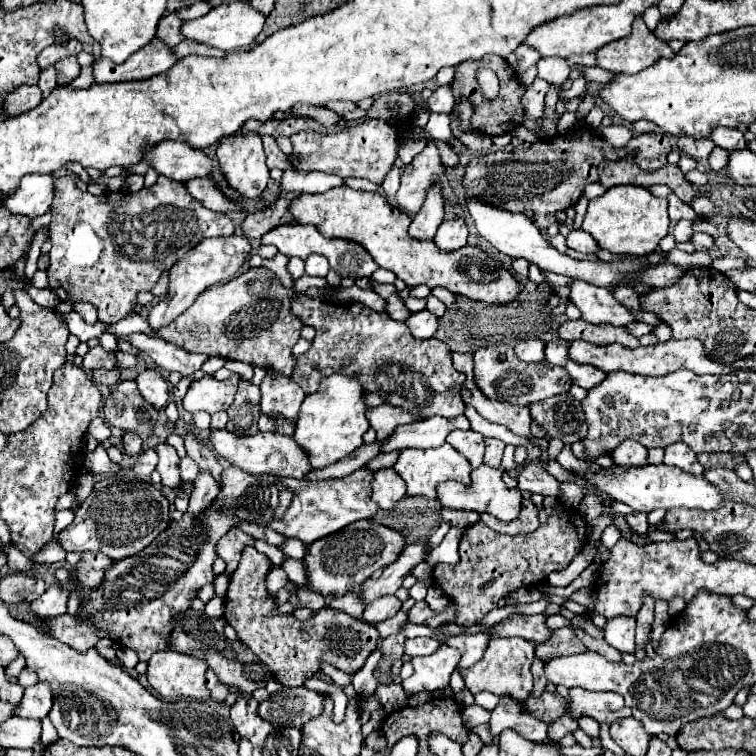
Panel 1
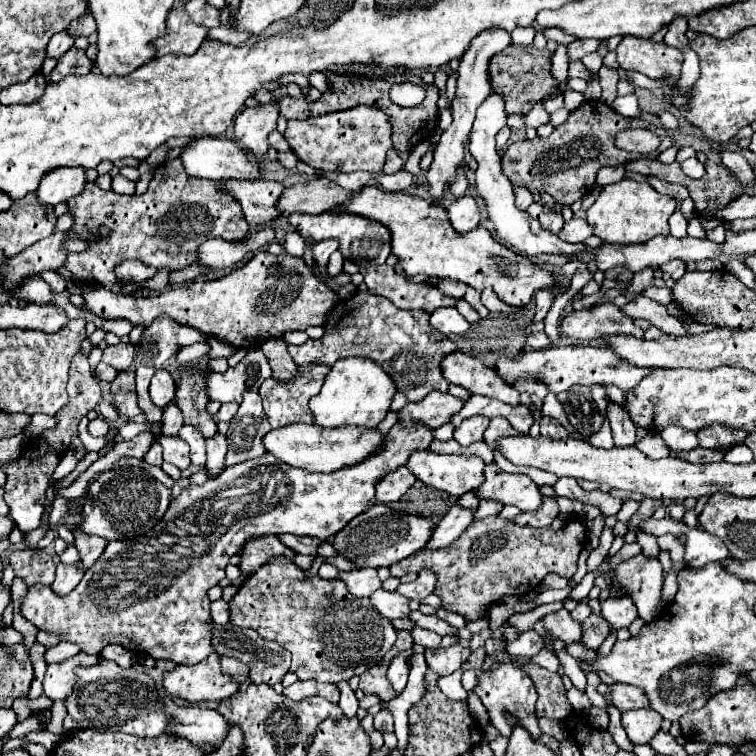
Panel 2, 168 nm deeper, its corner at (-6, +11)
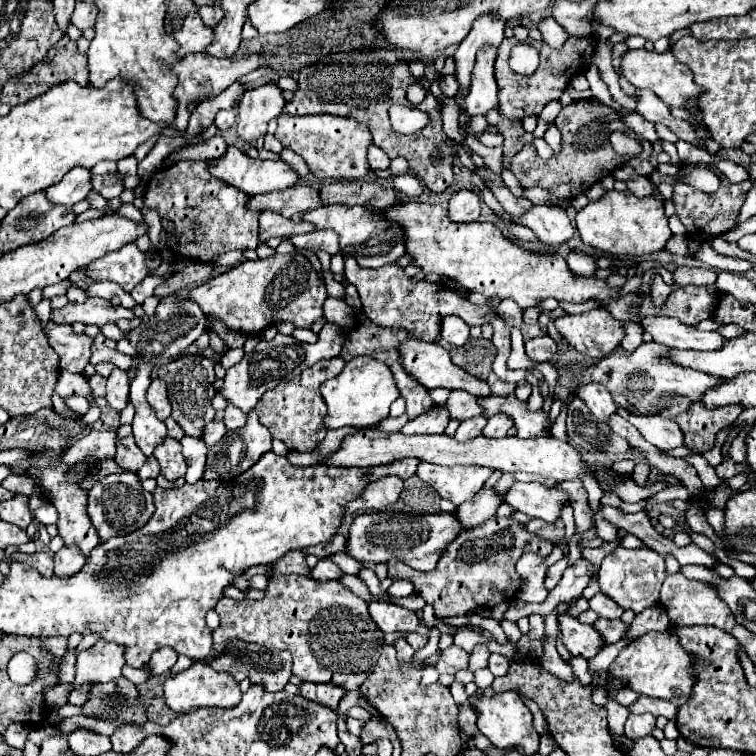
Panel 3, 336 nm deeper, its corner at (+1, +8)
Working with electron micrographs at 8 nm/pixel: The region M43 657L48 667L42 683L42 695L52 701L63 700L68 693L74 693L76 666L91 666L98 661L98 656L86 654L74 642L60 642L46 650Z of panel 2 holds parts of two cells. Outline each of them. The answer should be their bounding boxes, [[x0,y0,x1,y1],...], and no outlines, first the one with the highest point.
[[43,642,82,665],[42,651,98,701]]

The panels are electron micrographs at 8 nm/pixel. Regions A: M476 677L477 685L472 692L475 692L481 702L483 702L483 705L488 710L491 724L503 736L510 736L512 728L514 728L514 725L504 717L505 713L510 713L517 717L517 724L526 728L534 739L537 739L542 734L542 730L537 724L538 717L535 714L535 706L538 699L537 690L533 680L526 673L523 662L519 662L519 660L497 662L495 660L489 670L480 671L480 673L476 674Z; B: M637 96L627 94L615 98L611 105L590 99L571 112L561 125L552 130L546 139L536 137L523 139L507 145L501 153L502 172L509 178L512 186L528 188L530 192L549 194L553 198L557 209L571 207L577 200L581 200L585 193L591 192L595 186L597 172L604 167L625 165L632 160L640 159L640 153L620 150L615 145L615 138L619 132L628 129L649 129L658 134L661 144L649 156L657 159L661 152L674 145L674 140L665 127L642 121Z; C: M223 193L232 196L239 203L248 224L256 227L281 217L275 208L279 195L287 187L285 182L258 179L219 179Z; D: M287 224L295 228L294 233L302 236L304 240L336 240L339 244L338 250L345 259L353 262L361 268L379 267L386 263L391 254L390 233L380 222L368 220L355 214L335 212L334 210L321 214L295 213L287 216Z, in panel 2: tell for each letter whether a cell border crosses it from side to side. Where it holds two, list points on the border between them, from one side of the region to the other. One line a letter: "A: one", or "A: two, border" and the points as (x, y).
A: one
B: two, border (609, 106), (620, 115), (638, 118)
C: one
D: one

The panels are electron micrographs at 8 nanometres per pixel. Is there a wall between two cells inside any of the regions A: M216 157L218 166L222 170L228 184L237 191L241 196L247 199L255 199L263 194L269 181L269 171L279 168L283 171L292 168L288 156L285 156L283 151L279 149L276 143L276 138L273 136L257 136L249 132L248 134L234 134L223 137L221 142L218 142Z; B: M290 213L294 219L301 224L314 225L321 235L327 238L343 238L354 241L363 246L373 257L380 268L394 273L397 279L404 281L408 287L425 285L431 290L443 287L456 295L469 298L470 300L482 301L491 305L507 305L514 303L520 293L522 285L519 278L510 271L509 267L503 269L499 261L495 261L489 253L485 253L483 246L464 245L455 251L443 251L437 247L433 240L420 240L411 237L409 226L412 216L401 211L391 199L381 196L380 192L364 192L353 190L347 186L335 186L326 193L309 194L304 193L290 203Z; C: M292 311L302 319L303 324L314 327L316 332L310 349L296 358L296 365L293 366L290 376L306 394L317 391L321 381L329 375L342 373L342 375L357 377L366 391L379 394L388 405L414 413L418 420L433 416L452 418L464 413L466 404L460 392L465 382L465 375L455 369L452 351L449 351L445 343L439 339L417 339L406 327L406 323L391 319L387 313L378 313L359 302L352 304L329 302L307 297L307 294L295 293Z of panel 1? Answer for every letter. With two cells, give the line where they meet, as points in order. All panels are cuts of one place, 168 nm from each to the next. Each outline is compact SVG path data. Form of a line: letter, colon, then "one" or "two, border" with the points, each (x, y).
A: two, border (262, 136), (261, 143), (265, 155), (265, 163), (270, 169)
B: one
C: one

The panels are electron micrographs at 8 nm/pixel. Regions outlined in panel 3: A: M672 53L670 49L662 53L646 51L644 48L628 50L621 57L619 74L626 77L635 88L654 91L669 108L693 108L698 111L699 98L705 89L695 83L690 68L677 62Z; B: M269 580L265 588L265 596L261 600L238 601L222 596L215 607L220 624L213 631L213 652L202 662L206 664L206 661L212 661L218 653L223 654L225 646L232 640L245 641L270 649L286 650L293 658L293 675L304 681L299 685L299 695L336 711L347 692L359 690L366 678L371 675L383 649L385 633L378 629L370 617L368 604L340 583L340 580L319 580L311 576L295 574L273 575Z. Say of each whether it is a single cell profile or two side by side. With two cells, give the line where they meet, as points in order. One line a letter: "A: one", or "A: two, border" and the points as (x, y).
A: one
B: two, border (304, 682), (331, 682), (342, 686), (347, 691)

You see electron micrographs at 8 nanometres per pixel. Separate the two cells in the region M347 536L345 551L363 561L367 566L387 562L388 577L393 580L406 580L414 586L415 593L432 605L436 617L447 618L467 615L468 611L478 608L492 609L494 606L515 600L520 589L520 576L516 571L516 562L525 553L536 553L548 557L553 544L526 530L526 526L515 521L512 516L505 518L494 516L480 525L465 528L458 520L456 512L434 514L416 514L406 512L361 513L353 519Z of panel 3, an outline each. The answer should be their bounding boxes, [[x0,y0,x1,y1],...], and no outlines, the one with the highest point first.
[[345,510,465,572],[387,516,553,618]]

